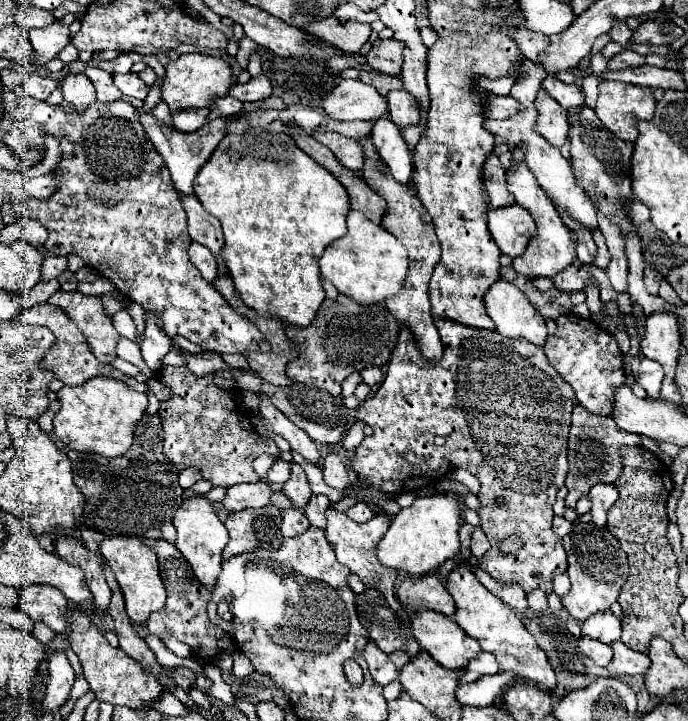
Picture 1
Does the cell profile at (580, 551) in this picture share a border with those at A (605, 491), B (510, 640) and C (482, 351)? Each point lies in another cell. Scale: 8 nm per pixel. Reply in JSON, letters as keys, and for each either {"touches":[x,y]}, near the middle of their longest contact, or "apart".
{"A":{"touches":[596,525]},"B":"apart","C":{"touches":[565,553]}}

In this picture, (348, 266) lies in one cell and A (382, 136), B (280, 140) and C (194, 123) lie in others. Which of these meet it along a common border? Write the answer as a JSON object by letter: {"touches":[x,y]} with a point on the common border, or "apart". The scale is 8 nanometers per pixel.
{"A":"apart","B":{"touches":[333,241]},"C":"apart"}

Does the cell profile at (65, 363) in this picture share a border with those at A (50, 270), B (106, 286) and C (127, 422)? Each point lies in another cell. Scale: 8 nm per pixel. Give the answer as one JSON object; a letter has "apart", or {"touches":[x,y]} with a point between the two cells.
{"A":"apart","B":"apart","C":{"touches":[112,378]}}

